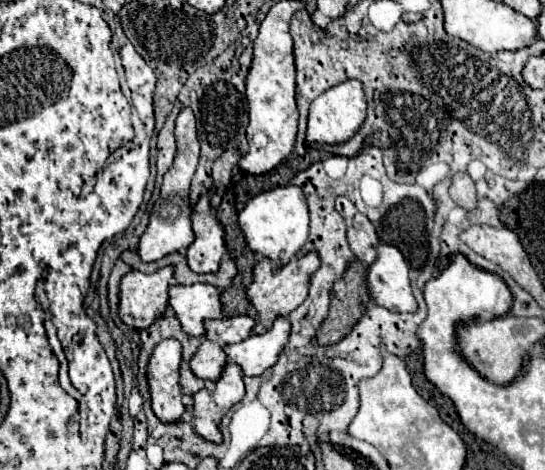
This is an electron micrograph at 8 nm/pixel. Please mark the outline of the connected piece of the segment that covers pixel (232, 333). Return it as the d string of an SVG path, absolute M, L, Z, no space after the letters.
M237 315L231 319L213 319L205 321L205 335L201 337L199 349L191 359L191 371L199 379L217 381L221 375L221 367L225 365L223 347L229 343L239 343L249 337L255 319L247 315Z

